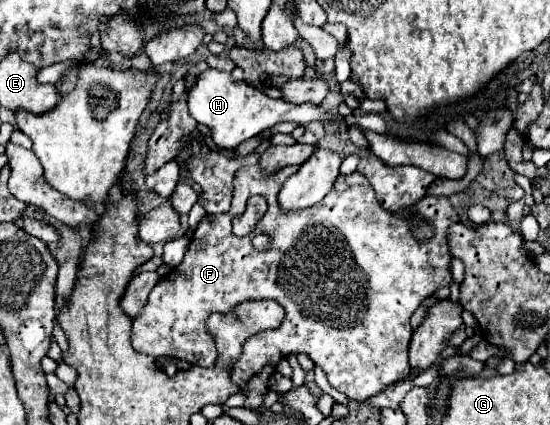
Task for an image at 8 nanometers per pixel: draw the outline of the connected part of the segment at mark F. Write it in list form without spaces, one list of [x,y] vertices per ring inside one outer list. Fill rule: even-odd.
[[[250,165],[238,169],[234,177],[234,199],[232,211],[224,215],[206,215],[188,245],[184,261],[174,267],[168,275],[164,275],[154,289],[150,291],[148,303],[142,309],[140,317],[134,321],[132,329],[132,345],[136,351],[158,357],[172,357],[188,361],[190,365],[212,367],[216,359],[214,339],[206,333],[206,317],[214,311],[232,313],[244,301],[258,299],[274,299],[286,309],[286,317],[278,329],[266,329],[262,333],[254,333],[244,343],[244,351],[232,369],[232,381],[240,385],[246,393],[244,407],[260,409],[262,395],[268,389],[268,379],[272,369],[290,353],[306,353],[312,361],[326,371],[328,383],[346,393],[354,401],[366,401],[390,385],[404,381],[408,373],[408,343],[412,337],[410,317],[412,313],[432,297],[440,287],[450,285],[450,251],[446,243],[446,229],[458,221],[458,213],[452,209],[446,197],[422,197],[416,203],[414,217],[418,221],[430,223],[434,227],[434,237],[430,241],[420,243],[410,231],[410,219],[406,215],[390,213],[378,205],[374,189],[366,181],[364,175],[354,171],[352,175],[338,175],[332,191],[324,197],[322,203],[302,209],[282,213],[278,207],[277,196],[284,181],[299,169],[297,165],[289,165],[278,169],[276,173],[264,171],[260,165]],[[252,195],[264,195],[268,201],[266,215],[256,223],[256,227],[246,237],[236,237],[232,233],[232,217],[244,213],[246,201]],[[258,233],[270,233],[272,245],[268,251],[256,251],[252,239]]]

